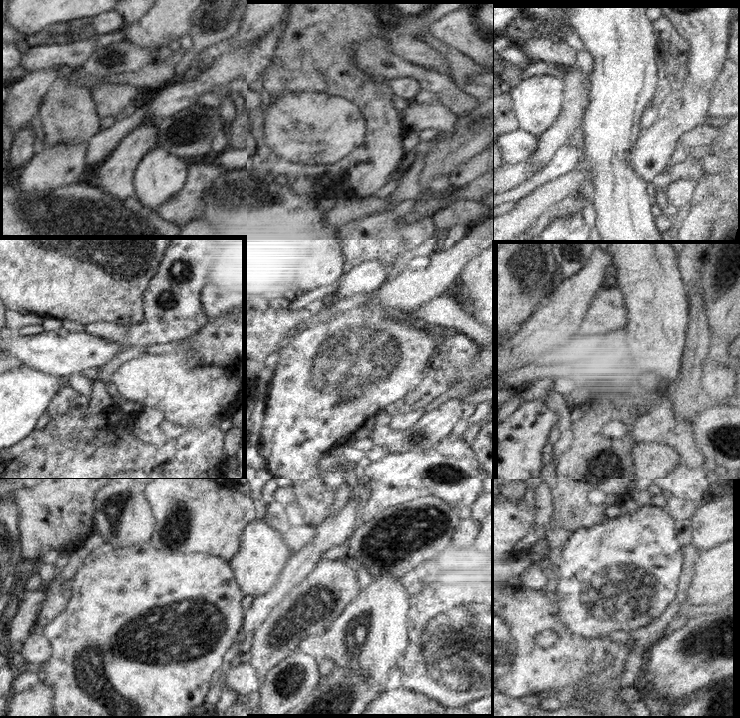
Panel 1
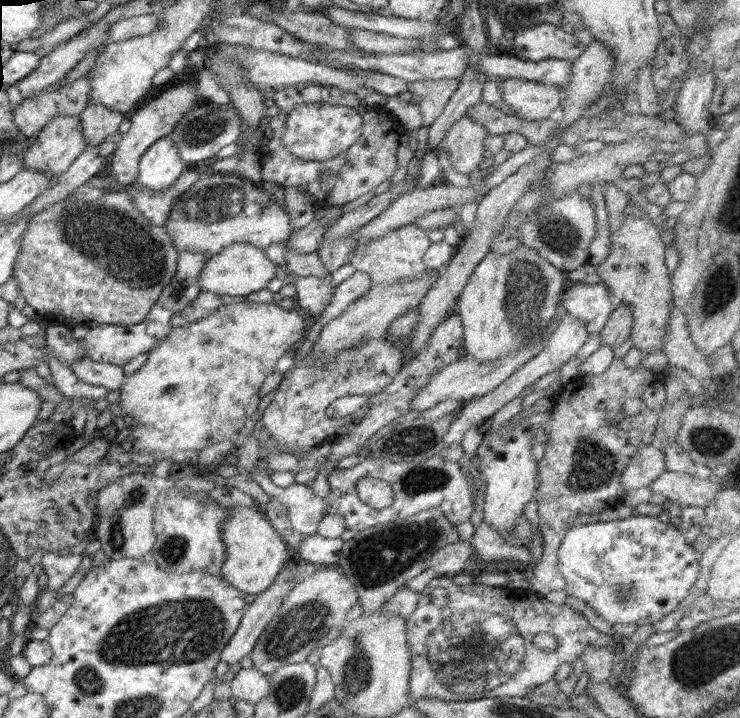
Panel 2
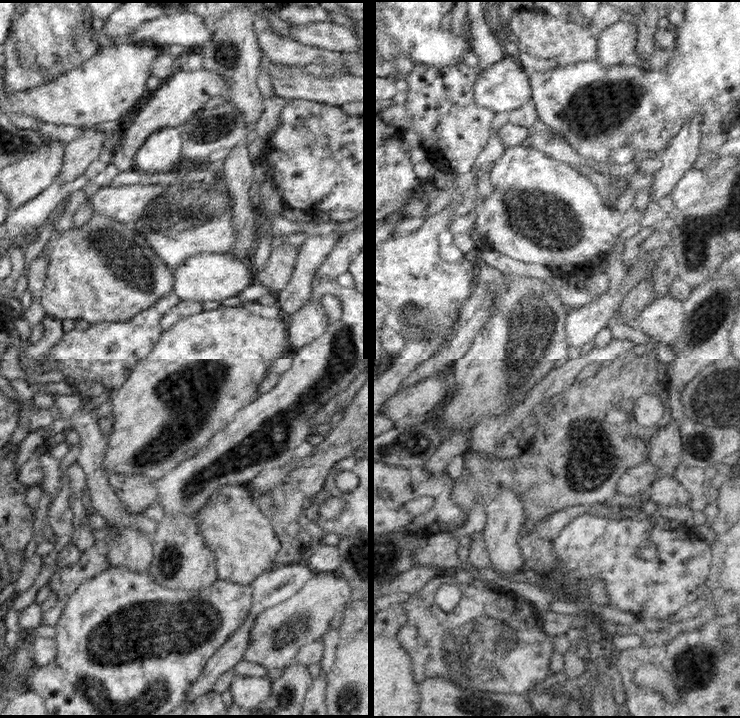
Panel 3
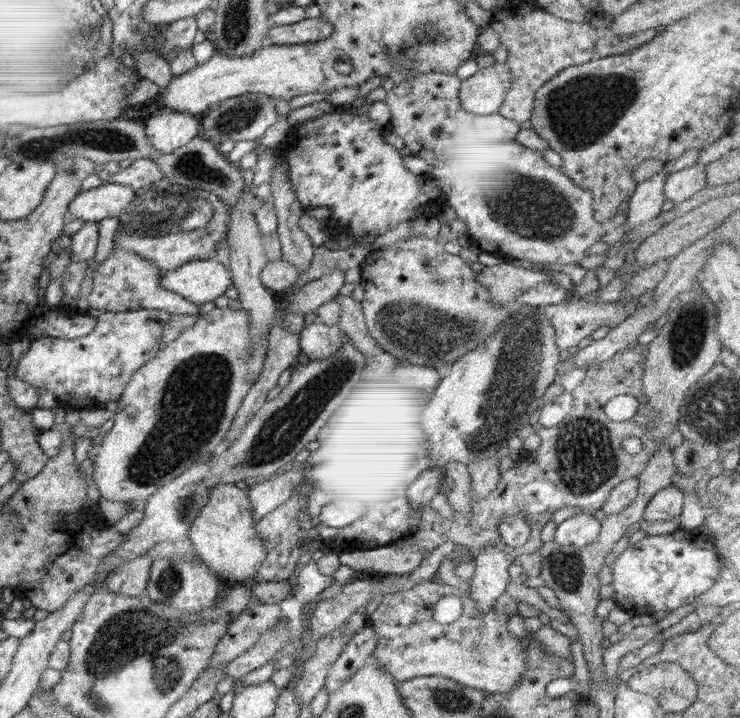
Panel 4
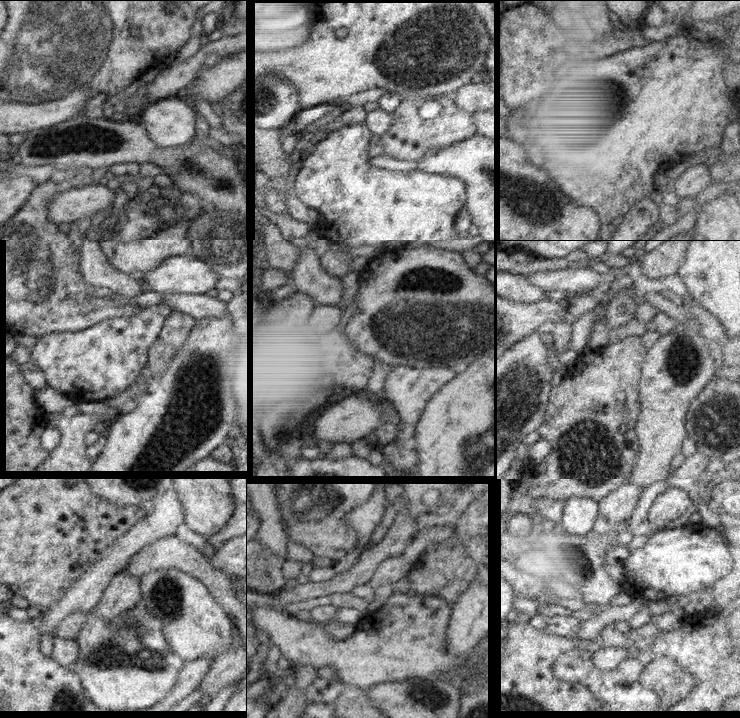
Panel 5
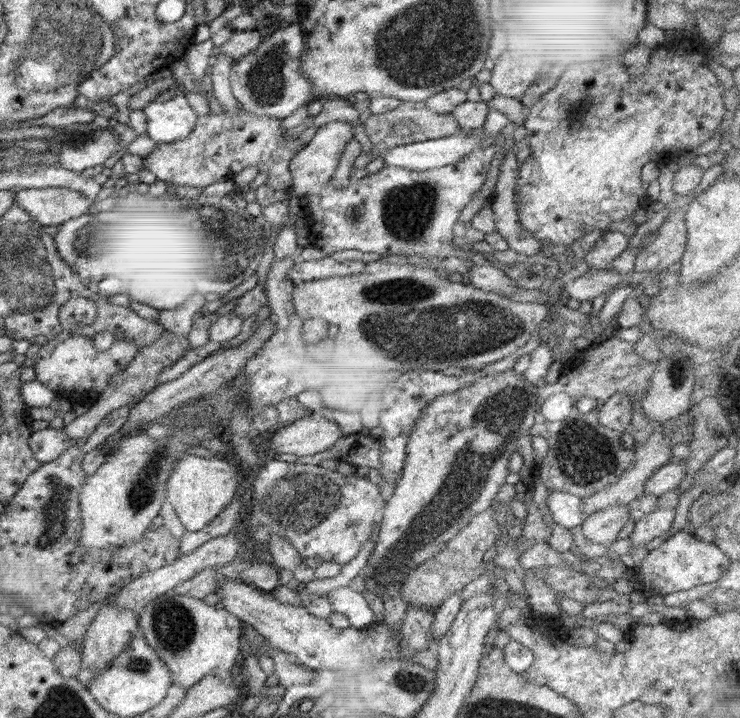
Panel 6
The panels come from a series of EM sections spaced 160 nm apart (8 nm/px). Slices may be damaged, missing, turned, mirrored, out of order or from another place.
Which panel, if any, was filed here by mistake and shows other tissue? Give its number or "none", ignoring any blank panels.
none

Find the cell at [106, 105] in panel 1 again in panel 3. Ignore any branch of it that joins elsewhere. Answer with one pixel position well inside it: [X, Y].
[78, 156]

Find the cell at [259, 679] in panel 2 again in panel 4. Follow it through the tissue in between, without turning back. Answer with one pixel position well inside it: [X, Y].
[252, 707]

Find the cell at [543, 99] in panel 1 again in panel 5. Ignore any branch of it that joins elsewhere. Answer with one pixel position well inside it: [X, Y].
[476, 97]

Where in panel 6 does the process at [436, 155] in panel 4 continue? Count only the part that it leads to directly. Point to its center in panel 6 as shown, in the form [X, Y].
[411, 123]

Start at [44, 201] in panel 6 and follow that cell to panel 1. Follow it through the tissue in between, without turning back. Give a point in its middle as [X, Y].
[187, 205]

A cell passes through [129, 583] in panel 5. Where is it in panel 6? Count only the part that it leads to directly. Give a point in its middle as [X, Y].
[113, 628]

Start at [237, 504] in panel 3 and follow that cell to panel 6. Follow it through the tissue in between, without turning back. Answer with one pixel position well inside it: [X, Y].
[199, 489]

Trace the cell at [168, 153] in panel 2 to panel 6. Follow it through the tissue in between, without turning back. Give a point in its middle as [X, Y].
[169, 118]

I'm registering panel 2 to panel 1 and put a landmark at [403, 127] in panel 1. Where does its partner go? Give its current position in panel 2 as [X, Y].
[403, 123]

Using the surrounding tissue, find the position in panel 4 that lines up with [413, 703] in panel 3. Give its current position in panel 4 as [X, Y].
[410, 705]

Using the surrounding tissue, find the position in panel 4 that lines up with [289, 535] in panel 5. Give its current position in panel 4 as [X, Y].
[294, 530]

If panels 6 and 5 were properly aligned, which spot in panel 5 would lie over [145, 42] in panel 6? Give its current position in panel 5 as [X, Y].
[144, 42]

